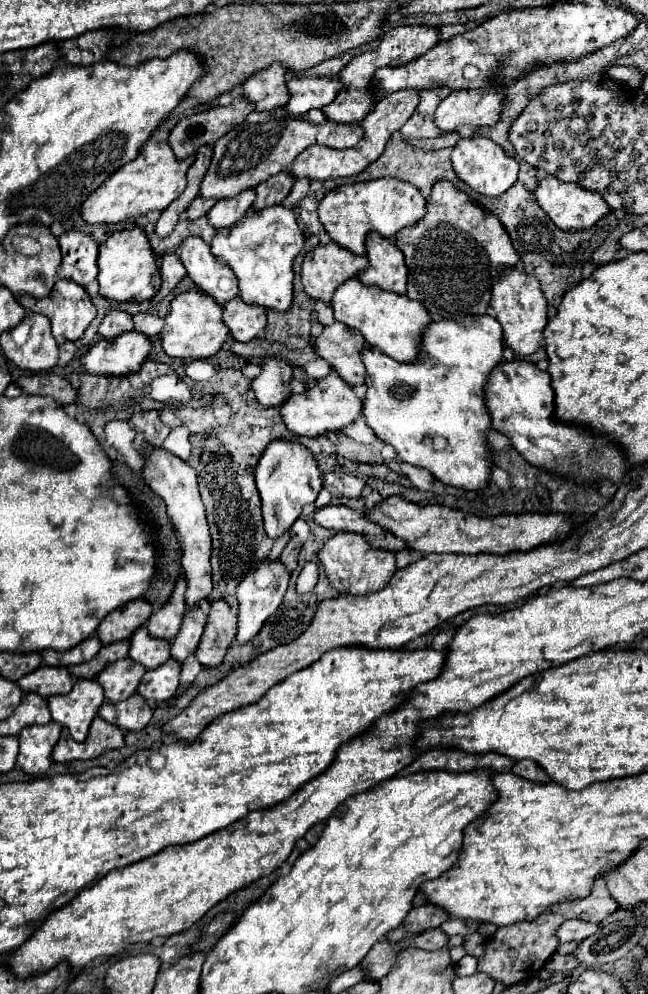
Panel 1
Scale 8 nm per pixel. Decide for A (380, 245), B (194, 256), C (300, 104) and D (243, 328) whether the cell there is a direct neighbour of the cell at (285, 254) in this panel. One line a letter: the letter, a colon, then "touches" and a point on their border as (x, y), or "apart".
A: apart
B: touches (228, 266)
C: apart
D: touches (252, 304)

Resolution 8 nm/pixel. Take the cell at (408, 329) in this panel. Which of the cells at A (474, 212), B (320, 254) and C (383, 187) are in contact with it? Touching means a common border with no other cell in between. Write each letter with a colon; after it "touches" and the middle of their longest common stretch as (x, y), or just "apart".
A: touches (422, 304)
B: touches (338, 286)
C: apart

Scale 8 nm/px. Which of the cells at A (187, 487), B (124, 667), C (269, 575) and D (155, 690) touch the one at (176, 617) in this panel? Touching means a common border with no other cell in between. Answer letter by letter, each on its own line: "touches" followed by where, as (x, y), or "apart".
A: touches (186, 591)
B: apart
C: apart
D: apart

